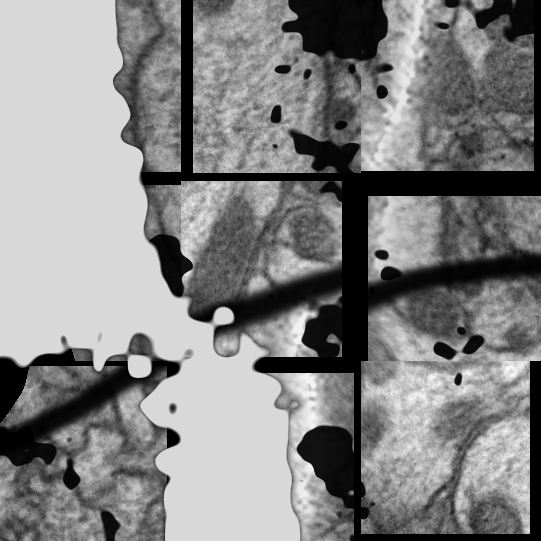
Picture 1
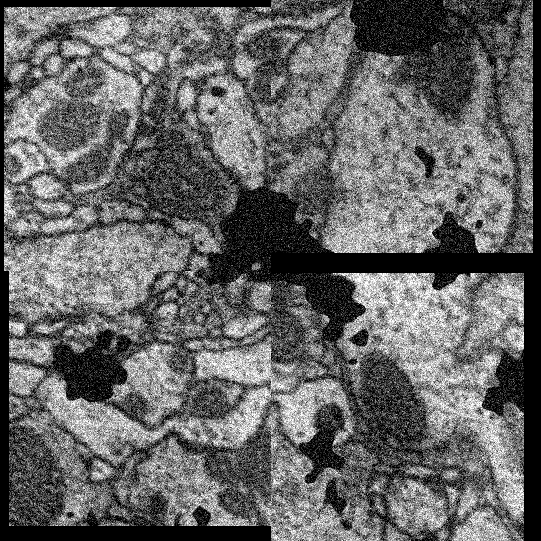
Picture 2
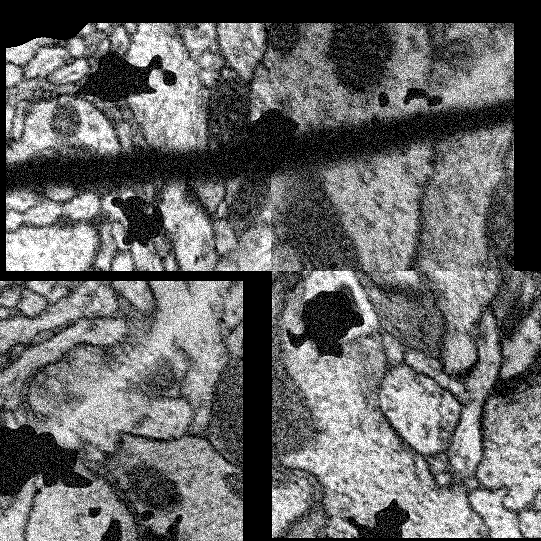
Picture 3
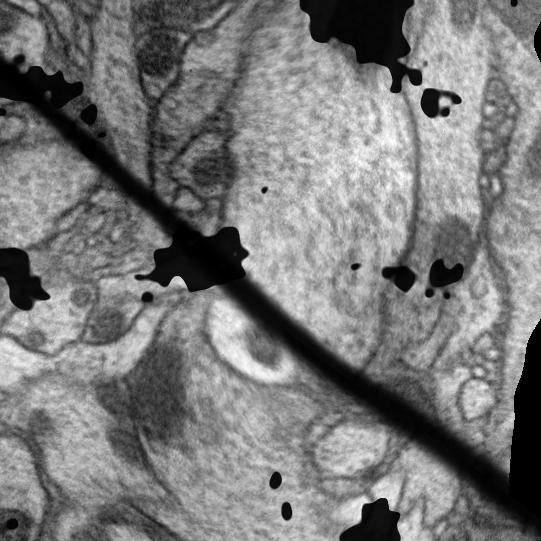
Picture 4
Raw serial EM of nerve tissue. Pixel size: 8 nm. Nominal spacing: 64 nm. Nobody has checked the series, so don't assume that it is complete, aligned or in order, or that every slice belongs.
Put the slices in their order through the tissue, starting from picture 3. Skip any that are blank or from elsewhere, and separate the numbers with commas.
3, 1, 4, 2

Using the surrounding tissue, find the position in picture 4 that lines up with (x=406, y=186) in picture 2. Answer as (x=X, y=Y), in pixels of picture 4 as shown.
(x=317, y=159)

